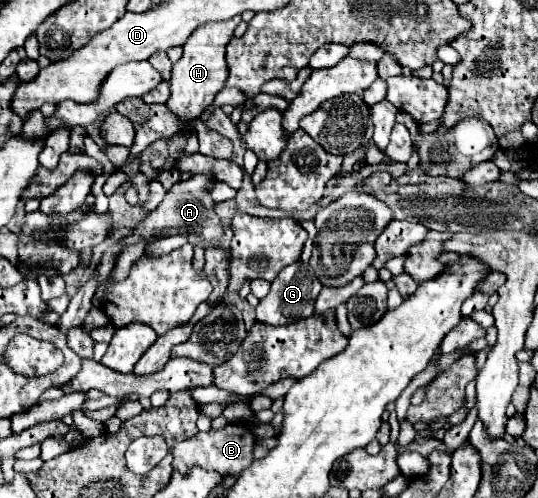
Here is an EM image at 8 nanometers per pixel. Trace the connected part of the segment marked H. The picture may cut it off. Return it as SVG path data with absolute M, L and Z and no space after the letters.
M240 17L228 19L228 21L216 21L208 23L204 27L198 27L190 39L184 43L184 53L182 59L178 59L172 65L172 79L170 79L170 99L166 101L168 109L174 111L180 117L180 129L182 131L192 131L192 127L186 123L190 119L198 119L200 113L214 101L214 95L224 87L226 83L226 61L224 61L224 51L228 41L234 37L234 29L240 23Z

